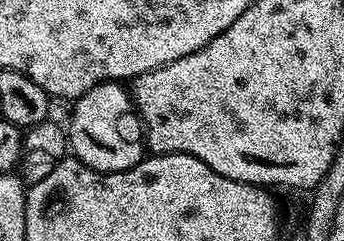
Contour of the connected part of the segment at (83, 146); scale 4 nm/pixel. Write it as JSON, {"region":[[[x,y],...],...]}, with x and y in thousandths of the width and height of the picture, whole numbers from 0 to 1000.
{"region":[[[297,340],[215,411],[201,523],[201,622],[215,651],[297,722],[387,697],[422,651],[416,506],[366,353]]]}

